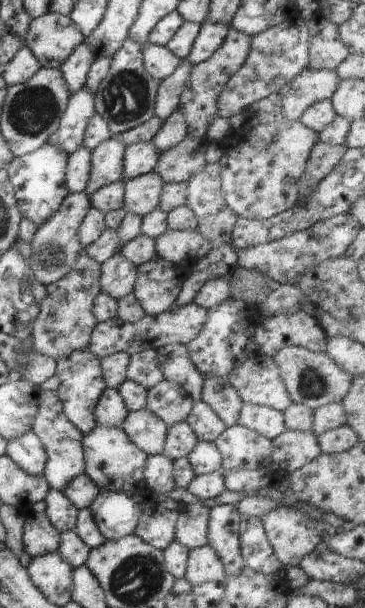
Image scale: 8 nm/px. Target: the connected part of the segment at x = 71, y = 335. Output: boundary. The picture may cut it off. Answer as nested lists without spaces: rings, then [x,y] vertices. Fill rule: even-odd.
[[[82,252],[73,268],[62,279],[45,285],[45,299],[39,303],[39,316],[32,324],[32,343],[40,355],[56,361],[78,350],[88,347],[97,321],[92,308],[100,295],[100,265],[95,259]]]

